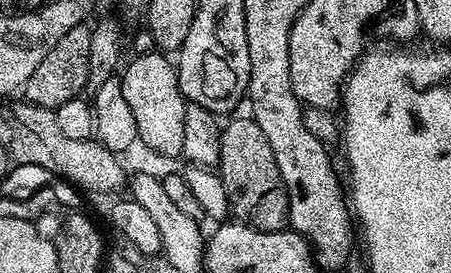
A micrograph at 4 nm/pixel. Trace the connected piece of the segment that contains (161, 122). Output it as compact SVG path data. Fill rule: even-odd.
M164 53L138 54L133 63L120 75L123 96L135 115L135 126L140 145L162 154L165 158L178 157L183 148L183 116L187 99L181 95L177 67Z

